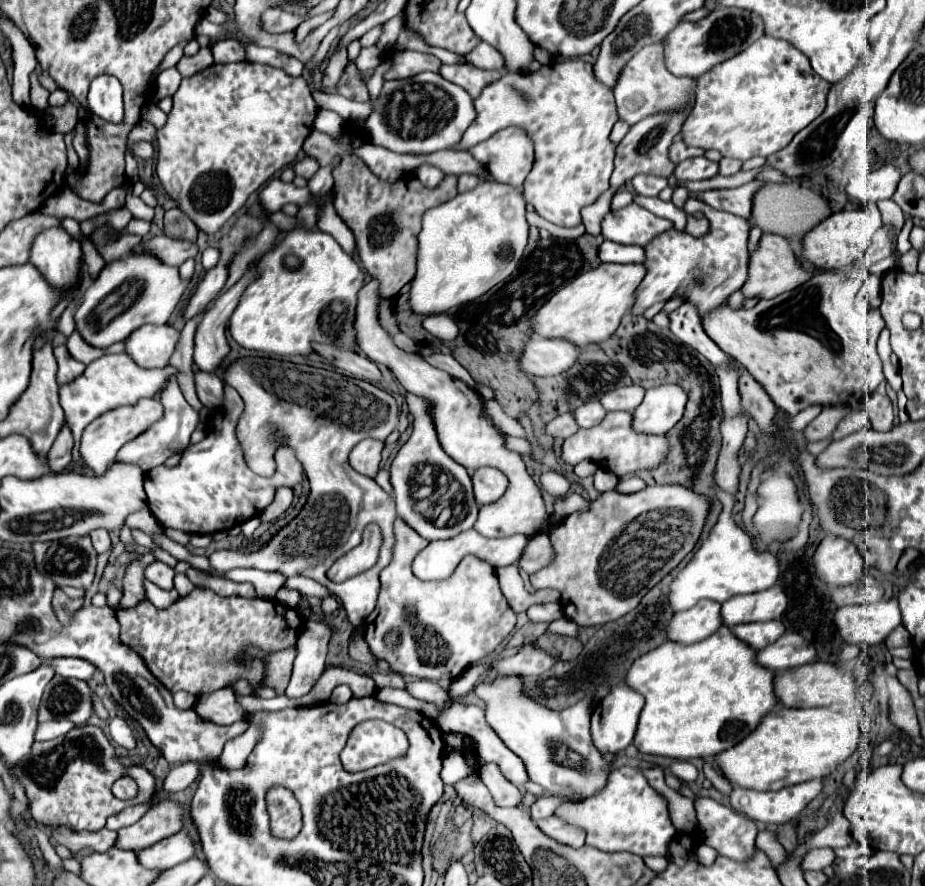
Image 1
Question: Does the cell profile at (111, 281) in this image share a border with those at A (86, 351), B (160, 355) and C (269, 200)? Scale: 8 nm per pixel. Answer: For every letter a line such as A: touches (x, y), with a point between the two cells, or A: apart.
A: touches (93, 344)
B: touches (142, 325)
C: apart

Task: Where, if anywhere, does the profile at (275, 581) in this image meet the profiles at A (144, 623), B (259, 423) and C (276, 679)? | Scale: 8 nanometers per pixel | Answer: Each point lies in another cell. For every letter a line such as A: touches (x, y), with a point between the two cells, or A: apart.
A: touches (265, 598)
B: touches (255, 568)
C: apart

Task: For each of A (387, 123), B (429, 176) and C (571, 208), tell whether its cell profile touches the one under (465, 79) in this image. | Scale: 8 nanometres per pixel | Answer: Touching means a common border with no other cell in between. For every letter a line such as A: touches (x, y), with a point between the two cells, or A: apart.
A: touches (457, 84)
B: apart
C: touches (489, 84)

